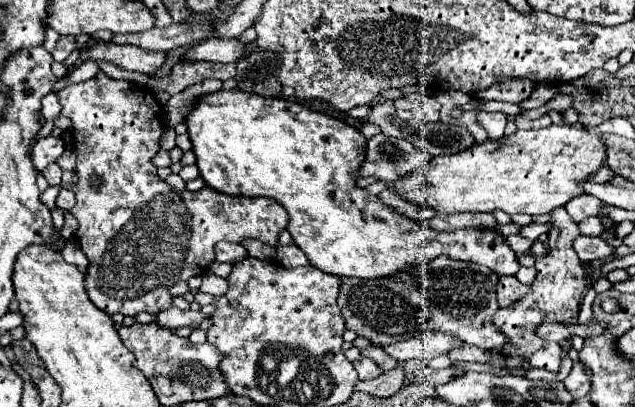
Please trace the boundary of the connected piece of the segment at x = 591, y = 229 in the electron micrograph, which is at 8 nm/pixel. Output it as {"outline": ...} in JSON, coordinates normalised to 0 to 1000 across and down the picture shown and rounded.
{"outline":[[[924,533],[912,548],[912,568],[915,577],[928,577],[928,582],[940,582],[953,558],[946,553],[946,543],[940,533]]]}

